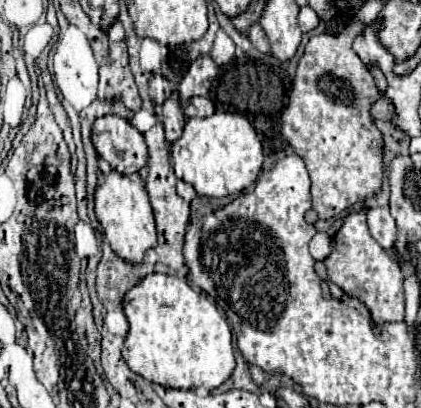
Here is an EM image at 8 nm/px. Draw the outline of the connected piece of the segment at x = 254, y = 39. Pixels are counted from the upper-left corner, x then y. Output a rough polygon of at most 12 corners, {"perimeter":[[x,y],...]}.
{"perimeter":[[258,22],[248,38],[262,54],[268,54],[268,38]]}

